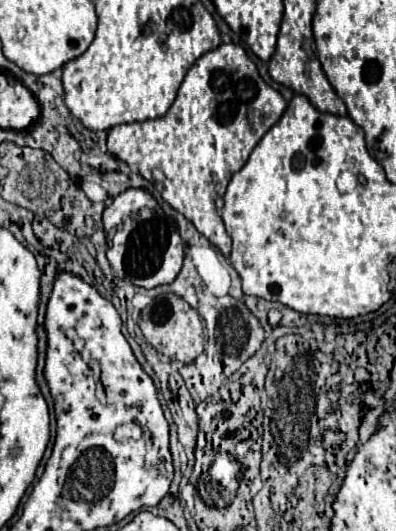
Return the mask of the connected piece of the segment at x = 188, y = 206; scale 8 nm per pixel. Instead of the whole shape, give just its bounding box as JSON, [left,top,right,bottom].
[108,43,284,257]

